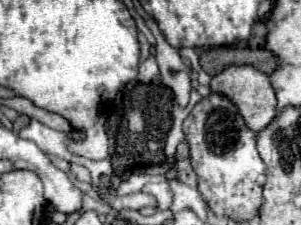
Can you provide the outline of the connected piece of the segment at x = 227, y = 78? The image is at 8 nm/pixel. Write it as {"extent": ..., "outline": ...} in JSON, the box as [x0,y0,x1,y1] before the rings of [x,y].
{"extent":[210,66,276,132],"outline":[[[228,66],[226,70],[222,70],[210,80],[210,90],[216,94],[224,94],[240,110],[240,116],[244,118],[246,126],[254,132],[260,132],[262,128],[266,128],[276,116],[274,88],[270,86],[268,76],[258,72],[254,66]]]}

